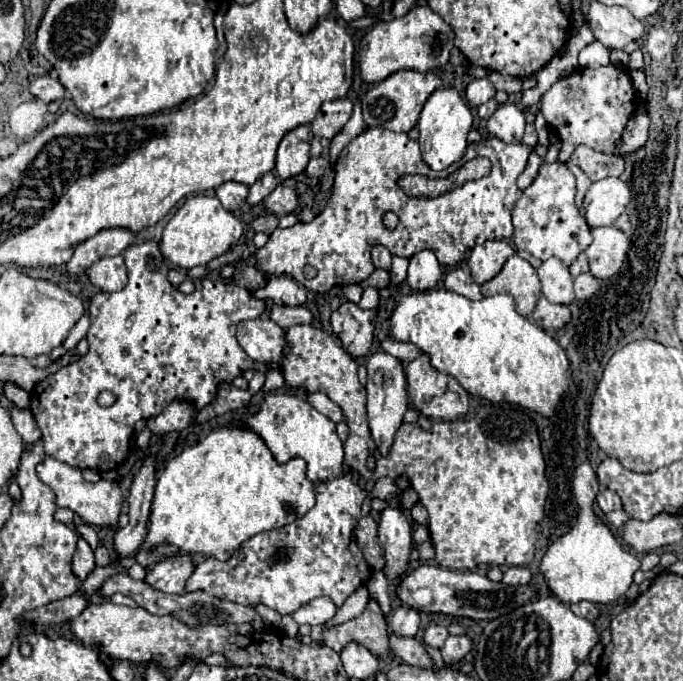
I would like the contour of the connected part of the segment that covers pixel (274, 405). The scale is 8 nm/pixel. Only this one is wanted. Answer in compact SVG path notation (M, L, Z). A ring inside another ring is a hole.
M267 393L259 413L237 417L237 423L253 429L267 443L279 463L287 463L295 455L303 457L307 461L307 477L313 483L337 479L343 471L343 443L337 437L337 425L319 413L313 405L295 395Z

